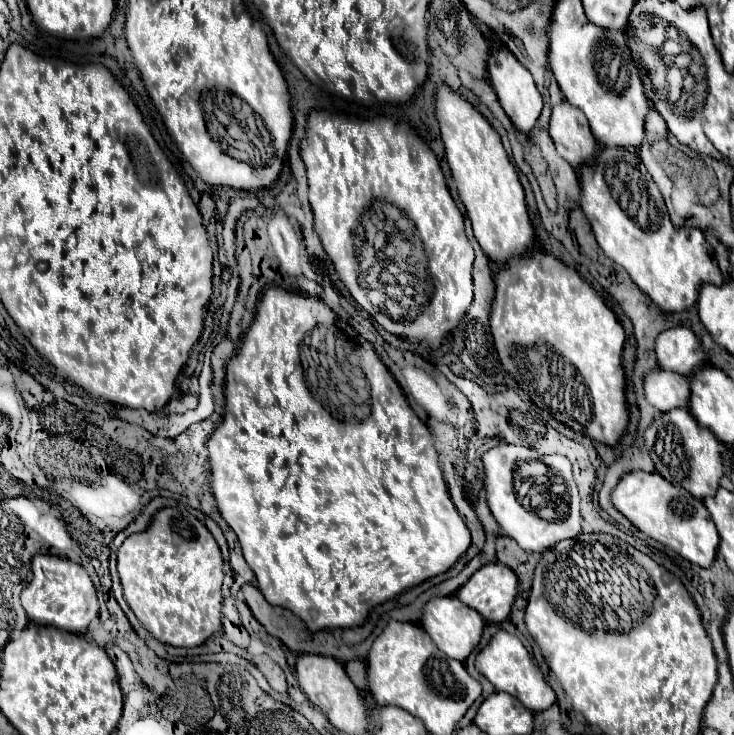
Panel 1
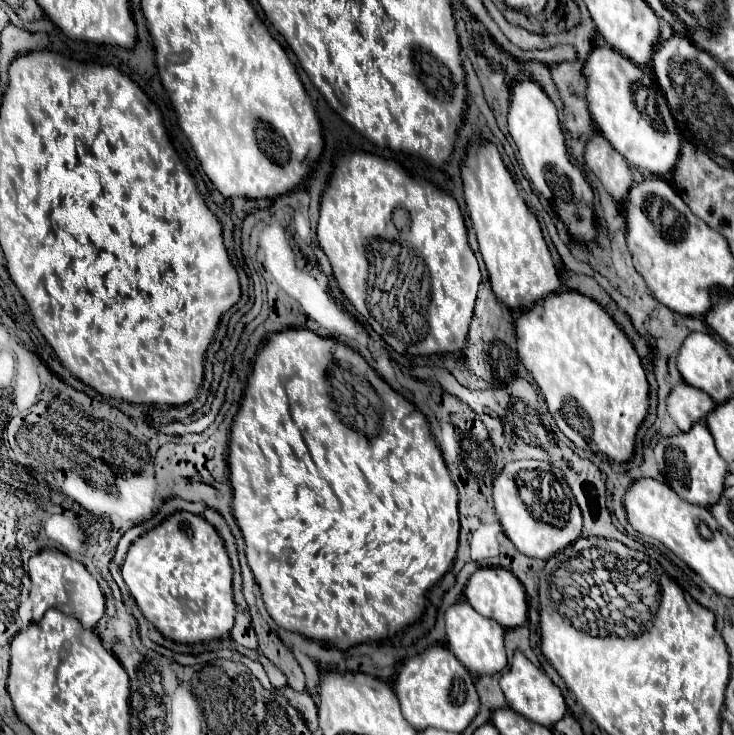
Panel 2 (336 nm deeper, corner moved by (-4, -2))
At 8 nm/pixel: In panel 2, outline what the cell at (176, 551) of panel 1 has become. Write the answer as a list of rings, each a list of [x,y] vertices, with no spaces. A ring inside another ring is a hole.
[[[175,512],[133,542],[121,574],[143,616],[169,640],[185,644],[215,640],[233,626],[231,562],[217,530],[197,514]]]

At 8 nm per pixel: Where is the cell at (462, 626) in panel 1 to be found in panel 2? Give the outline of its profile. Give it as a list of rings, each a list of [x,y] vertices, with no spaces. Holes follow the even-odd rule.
[[[457,602],[445,612],[447,646],[459,658],[459,662],[473,674],[495,674],[505,668],[507,656],[503,648],[503,626],[491,618],[475,612],[467,602]]]

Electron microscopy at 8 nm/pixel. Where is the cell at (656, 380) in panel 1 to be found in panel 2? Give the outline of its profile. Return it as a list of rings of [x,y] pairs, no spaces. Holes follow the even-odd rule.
[[[689,384],[675,386],[667,396],[667,412],[679,430],[689,430],[695,422],[705,422],[707,414],[713,410],[715,402],[709,394]]]

